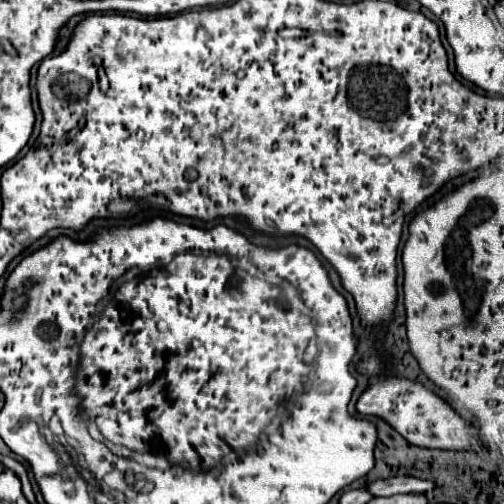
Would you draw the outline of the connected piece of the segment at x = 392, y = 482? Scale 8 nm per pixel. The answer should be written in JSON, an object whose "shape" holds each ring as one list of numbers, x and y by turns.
{"shape":[[388,477,368,485,368,491,376,497,390,497,398,493,428,493,432,489,434,489,432,481,424,481,418,477]]}

